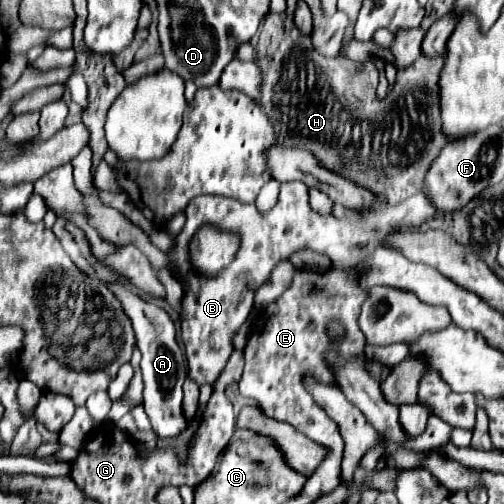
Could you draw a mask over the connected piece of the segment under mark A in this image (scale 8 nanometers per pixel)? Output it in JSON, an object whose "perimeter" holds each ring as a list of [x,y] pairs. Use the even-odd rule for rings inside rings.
{"perimeter":[[[114,284],[112,290],[120,298],[126,316],[132,322],[136,332],[136,346],[142,352],[142,380],[144,380],[144,410],[150,418],[152,430],[158,438],[174,438],[186,428],[186,418],[182,412],[182,384],[186,378],[184,354],[176,342],[176,332],[170,316],[158,308],[156,304],[148,304],[140,296],[136,296],[130,288]]]}

